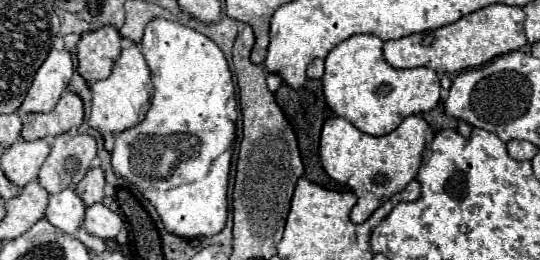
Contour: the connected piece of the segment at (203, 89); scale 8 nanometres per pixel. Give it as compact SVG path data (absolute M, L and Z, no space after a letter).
M152 19L144 29L142 53L152 71L154 95L152 105L136 127L122 131L112 149L112 169L116 175L130 179L142 195L156 207L164 227L174 235L210 237L226 227L228 219L228 177L232 165L232 143L236 139L234 121L238 103L234 95L232 73L222 49L190 27L166 19Z

